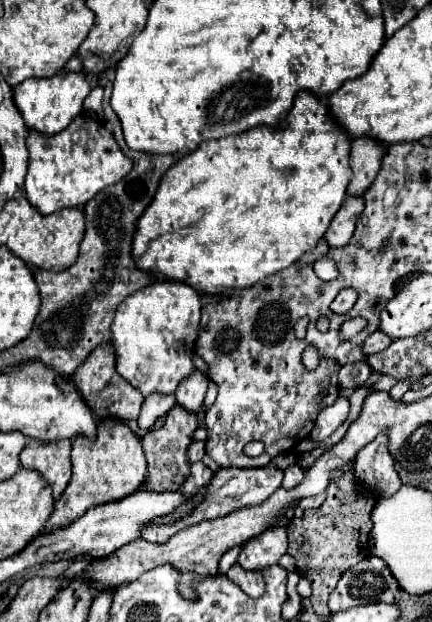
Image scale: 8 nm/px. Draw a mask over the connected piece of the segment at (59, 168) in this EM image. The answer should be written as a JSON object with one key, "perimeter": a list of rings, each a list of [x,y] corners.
{"perimeter":[[[79,115],[63,133],[55,137],[43,137],[39,133],[29,133],[27,149],[27,177],[25,177],[25,197],[31,205],[43,213],[55,213],[67,207],[83,207],[101,189],[119,183],[133,167],[133,161],[123,155],[111,131],[105,125]]]}

